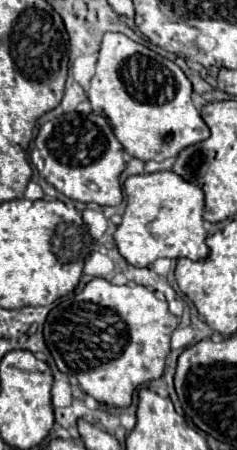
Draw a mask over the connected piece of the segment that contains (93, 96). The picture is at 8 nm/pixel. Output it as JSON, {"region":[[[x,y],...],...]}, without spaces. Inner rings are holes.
{"region":[[[105,33],[87,97],[95,113],[107,115],[125,151],[141,161],[177,157],[181,149],[209,137],[209,127],[191,101],[191,81],[185,73],[173,61],[123,33]]]}

